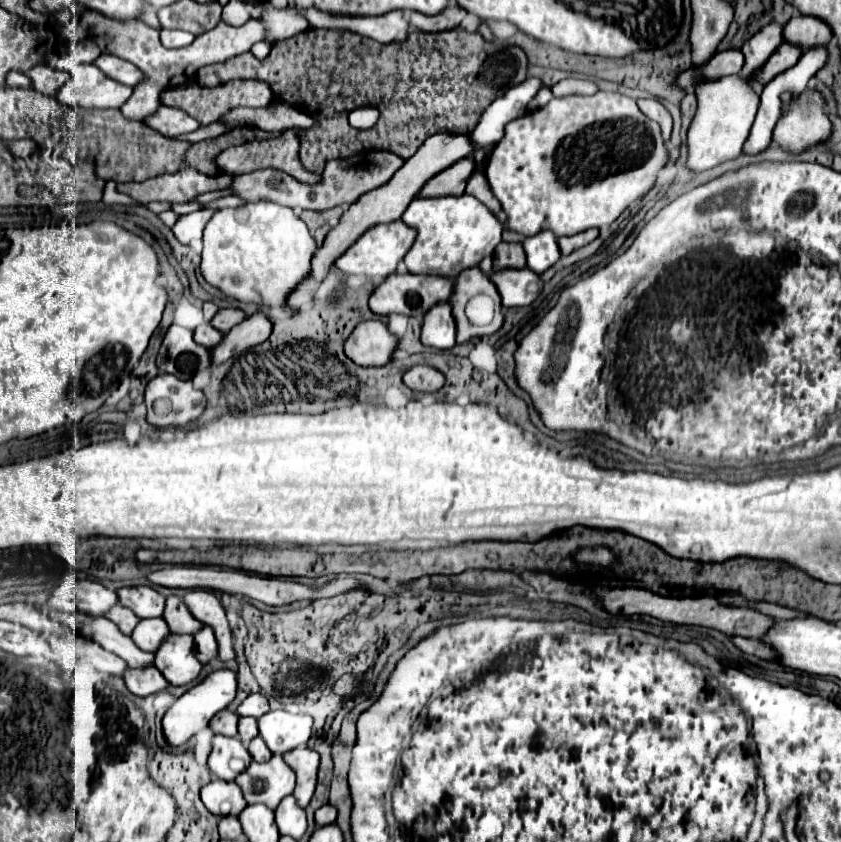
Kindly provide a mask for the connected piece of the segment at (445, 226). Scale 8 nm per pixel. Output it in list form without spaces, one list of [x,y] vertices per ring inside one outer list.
[[[444,196],[444,198],[414,198],[402,220],[418,230],[418,236],[406,254],[404,262],[410,274],[434,274],[454,280],[462,270],[478,266],[484,256],[490,256],[502,242],[504,226],[500,220],[474,196]]]

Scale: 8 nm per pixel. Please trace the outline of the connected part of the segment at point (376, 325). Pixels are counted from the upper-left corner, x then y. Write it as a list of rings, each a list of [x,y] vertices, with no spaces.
[[[360,322],[344,342],[344,352],[358,366],[384,366],[390,362],[390,354],[396,346],[396,338],[382,322]]]

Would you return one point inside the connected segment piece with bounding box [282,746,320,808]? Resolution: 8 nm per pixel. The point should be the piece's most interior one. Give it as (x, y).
(305, 762)

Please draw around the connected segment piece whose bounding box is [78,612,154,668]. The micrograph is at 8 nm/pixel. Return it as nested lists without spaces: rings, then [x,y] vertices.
[[[84,612],[78,614],[78,628],[82,632],[84,638],[98,642],[104,650],[120,656],[122,660],[126,660],[126,664],[130,668],[144,668],[150,666],[154,662],[154,654],[152,652],[144,652],[140,650],[130,636],[124,636],[118,626],[106,618],[98,618],[98,616],[86,616]]]

